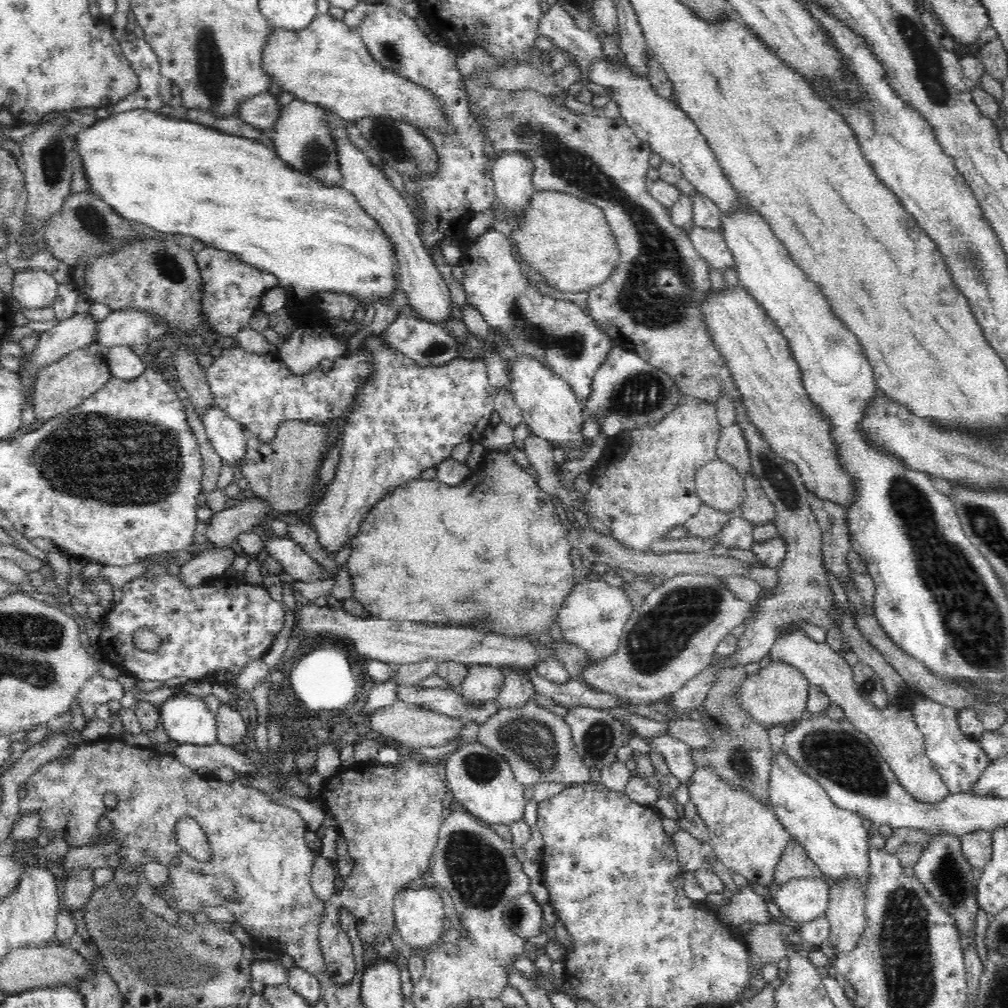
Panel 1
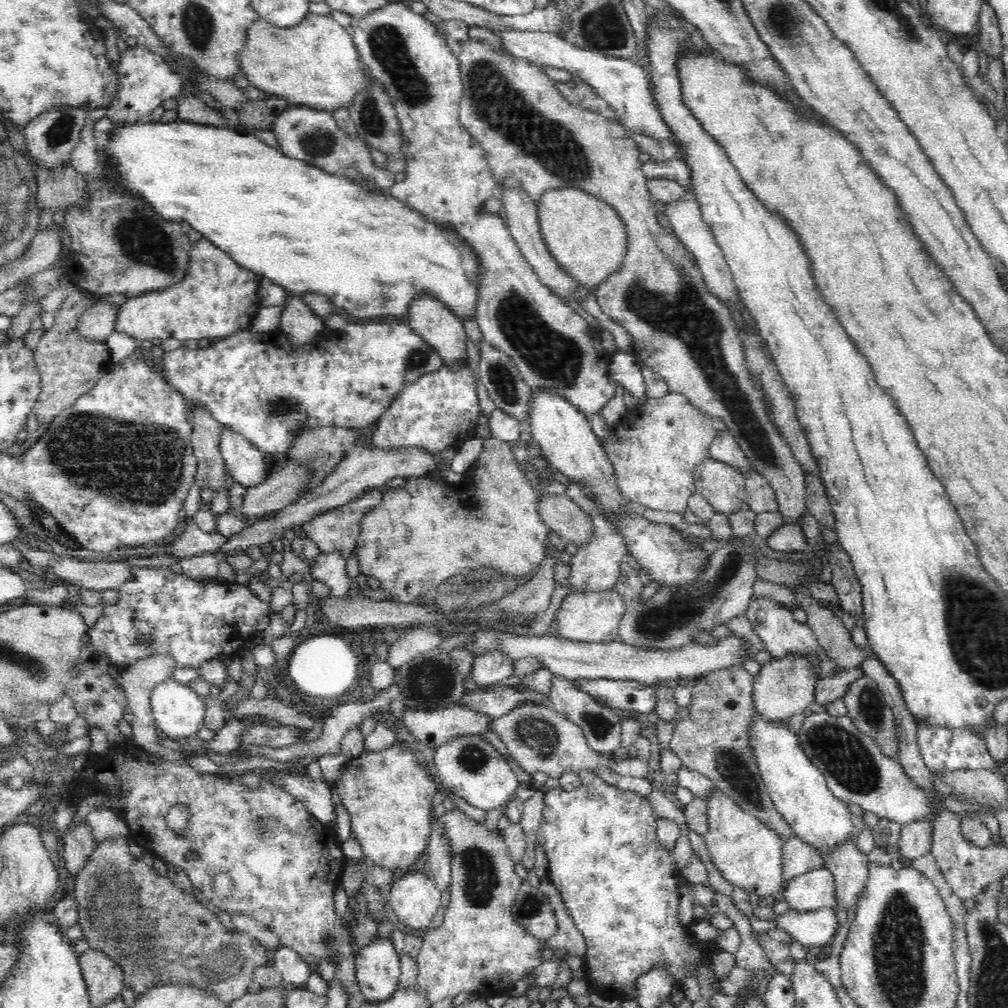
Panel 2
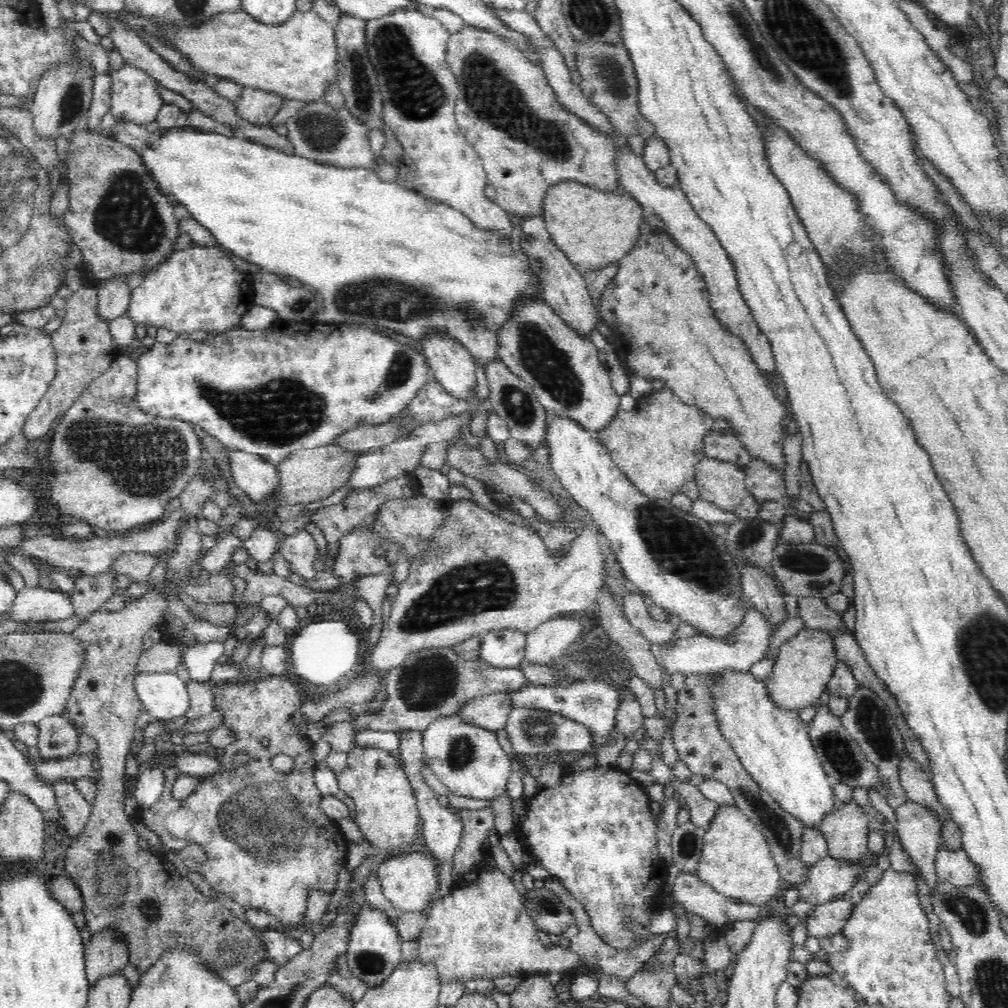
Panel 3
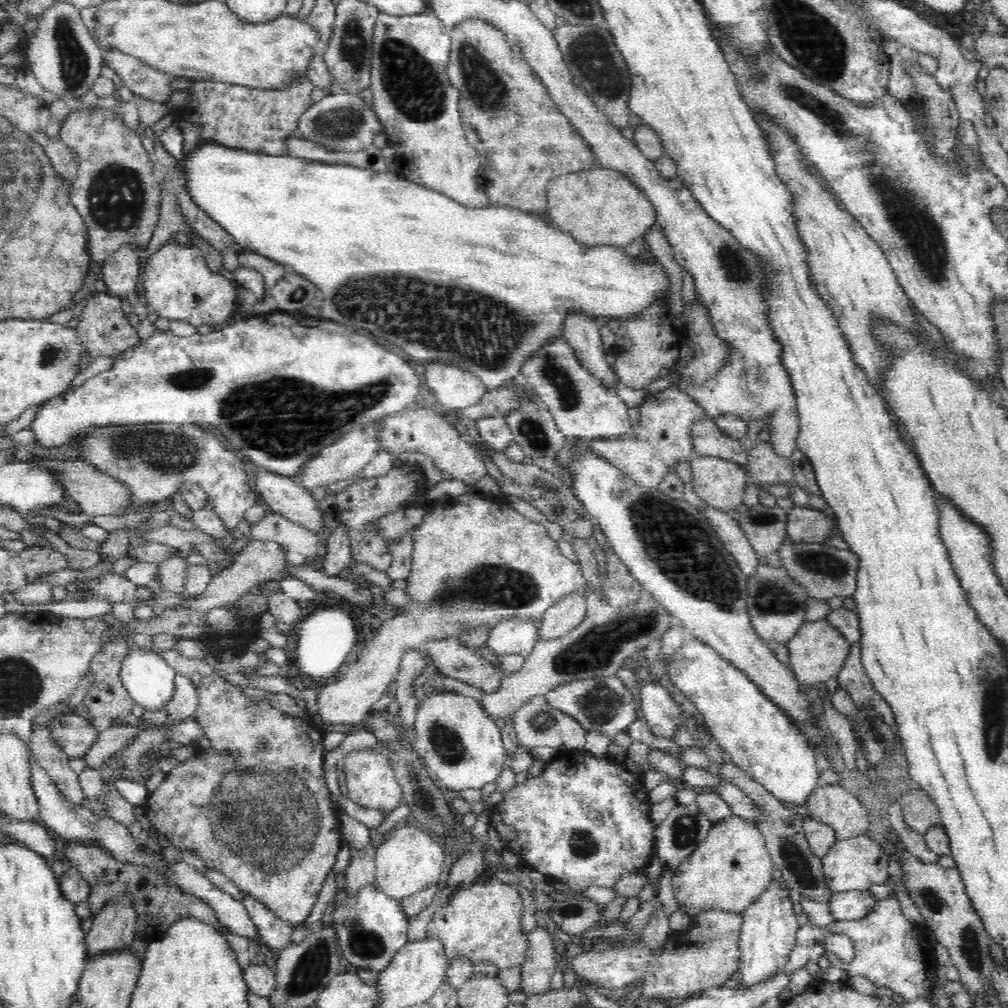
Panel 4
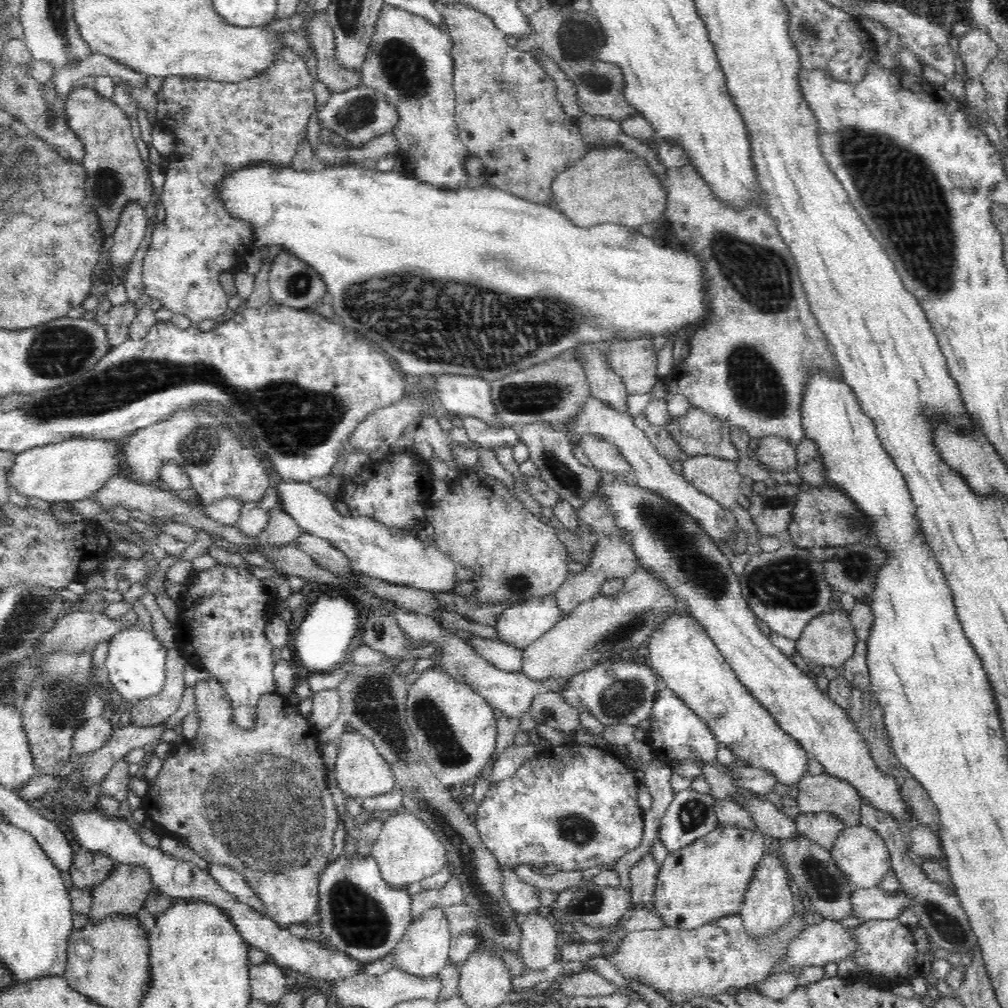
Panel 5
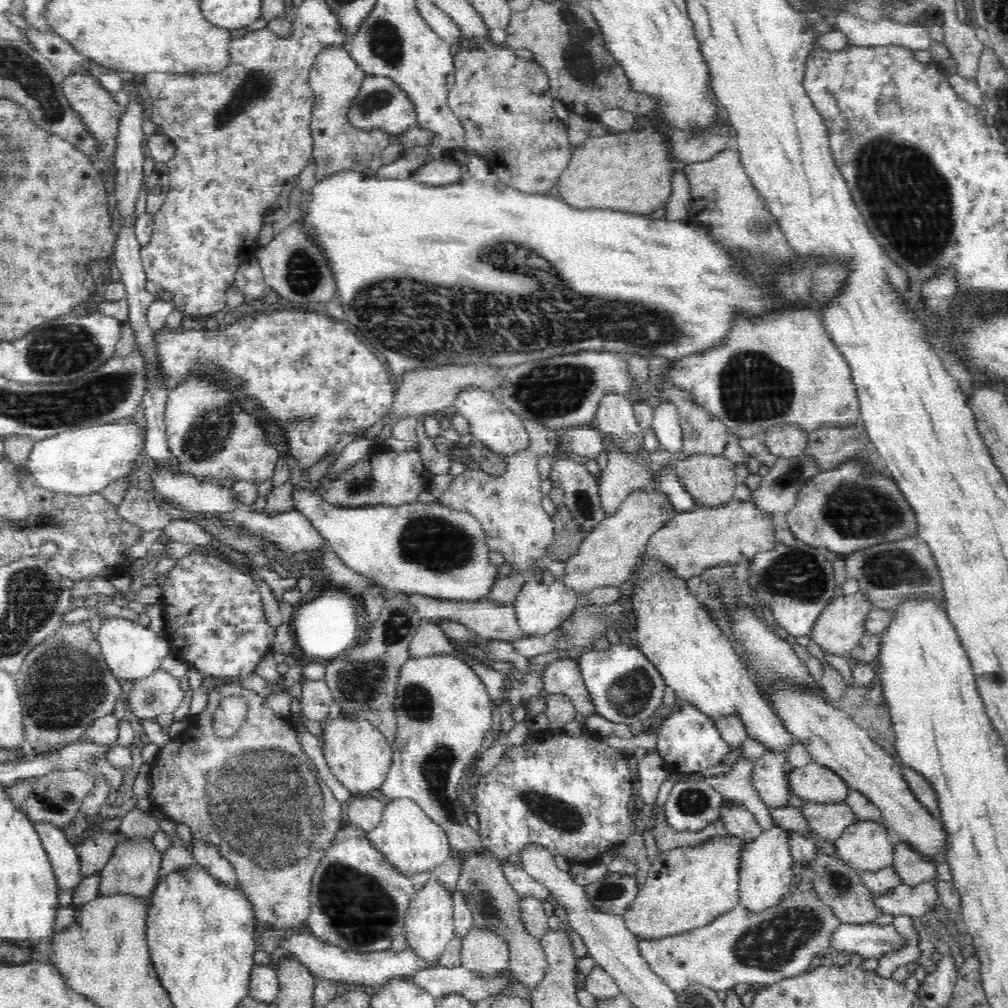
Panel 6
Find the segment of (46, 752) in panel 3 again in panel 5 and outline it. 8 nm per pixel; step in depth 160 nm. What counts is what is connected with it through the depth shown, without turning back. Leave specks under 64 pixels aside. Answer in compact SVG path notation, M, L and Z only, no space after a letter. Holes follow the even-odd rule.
M93 717L86 720L72 734L72 755L83 757L98 750L110 738L110 734L113 734L112 724L106 718Z

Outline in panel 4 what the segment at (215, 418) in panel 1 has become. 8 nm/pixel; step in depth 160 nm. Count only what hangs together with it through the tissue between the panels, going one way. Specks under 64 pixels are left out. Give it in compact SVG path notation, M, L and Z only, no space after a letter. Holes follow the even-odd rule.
M249 463L247 472L248 485L261 503L317 535L322 532L324 517L316 508L316 500L308 489L296 485L291 477L258 470L256 465Z

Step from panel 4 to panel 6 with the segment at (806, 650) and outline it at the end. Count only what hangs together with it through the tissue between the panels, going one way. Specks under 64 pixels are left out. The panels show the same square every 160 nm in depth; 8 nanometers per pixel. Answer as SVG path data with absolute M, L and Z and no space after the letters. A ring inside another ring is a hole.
M861 592L850 594L850 596L838 593L833 602L826 606L817 622L814 622L815 626L809 634L811 640L821 647L824 654L830 653L830 655L844 657L858 646L865 634L866 617L874 610L867 600L865 594L861 594Z

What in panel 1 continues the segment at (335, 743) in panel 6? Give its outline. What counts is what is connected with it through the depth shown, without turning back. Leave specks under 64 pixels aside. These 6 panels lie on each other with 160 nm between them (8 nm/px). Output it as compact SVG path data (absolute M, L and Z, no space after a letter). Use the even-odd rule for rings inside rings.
M403 756L398 766L380 765L380 763L353 763L350 768L340 770L322 788L321 797L325 799L325 812L330 812L336 821L339 834L344 837L348 855L353 861L351 873L339 883L336 893L325 902L323 917L319 928L319 939L327 966L328 975L334 982L348 982L348 954L346 938L336 938L334 922L340 908L347 908L356 917L358 936L364 948L375 949L377 939L385 937L390 940L396 930L394 899L398 893L410 889L410 883L418 880L428 871L430 860L434 856L435 846L442 826L442 800L449 788L442 780L438 767L419 757Z

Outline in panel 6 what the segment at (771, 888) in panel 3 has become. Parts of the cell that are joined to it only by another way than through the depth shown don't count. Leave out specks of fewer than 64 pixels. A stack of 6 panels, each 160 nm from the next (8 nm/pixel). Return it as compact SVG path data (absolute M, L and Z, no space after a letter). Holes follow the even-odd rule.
M735 834L712 836L704 843L694 847L679 847L662 851L656 860L651 862L647 881L636 898L625 912L625 924L636 938L656 940L685 933L686 931L706 926L716 917L732 910L739 902L739 868L741 855L746 850L746 843Z

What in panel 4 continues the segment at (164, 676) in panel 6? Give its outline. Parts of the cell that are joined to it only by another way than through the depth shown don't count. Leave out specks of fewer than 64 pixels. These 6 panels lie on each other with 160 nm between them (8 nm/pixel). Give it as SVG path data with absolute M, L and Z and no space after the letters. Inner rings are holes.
M176 674L175 693L172 702L162 712L145 713L144 717L150 719L150 725L164 727L176 725L190 718L195 718L200 700L197 686L192 683L190 677ZM134 725L112 726L98 733L96 742L92 744L90 749L86 750L86 754L82 758L85 760L86 766L100 767L106 758L111 758L112 754L126 746L126 742L130 738L135 738L138 735L138 729Z

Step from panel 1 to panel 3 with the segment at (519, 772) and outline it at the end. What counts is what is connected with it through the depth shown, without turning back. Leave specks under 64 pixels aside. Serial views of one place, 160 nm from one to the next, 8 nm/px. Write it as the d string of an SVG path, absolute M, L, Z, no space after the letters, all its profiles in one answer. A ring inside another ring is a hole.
M513 708L507 715L504 730L518 756L558 756L564 752L578 752L593 744L591 732L586 725L569 720L548 710Z

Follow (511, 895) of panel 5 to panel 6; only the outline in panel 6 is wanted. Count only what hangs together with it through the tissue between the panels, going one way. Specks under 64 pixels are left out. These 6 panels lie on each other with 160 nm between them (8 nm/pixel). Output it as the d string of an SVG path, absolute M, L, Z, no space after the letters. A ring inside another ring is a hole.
M511 861L503 864L503 871L507 876L508 882L518 895L518 900L534 897L543 903L546 900L551 900L549 890L538 880L532 878L526 871L523 865L512 863Z

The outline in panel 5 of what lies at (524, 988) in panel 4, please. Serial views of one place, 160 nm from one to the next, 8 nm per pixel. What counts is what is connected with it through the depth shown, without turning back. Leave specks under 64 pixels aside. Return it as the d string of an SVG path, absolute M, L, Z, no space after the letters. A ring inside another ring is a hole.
M528 913L528 918L521 924L519 944L526 968L534 972L548 968L554 960L558 933L558 927L551 918Z

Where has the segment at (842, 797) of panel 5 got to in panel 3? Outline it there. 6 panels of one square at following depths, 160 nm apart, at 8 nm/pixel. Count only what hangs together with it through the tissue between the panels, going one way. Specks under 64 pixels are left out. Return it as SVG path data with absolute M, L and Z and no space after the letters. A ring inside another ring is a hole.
M853 800L828 815L820 830L826 837L828 857L862 866L868 850L868 816Z

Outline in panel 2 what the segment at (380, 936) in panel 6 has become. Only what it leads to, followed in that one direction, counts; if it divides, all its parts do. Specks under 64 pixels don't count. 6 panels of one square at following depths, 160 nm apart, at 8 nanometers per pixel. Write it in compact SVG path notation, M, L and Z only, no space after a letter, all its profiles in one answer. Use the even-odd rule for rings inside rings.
M377 938L373 943L356 951L355 965L357 968L356 981L366 1003L381 1003L389 1001L399 988L401 961L392 945L393 942Z

